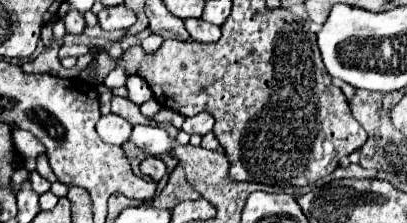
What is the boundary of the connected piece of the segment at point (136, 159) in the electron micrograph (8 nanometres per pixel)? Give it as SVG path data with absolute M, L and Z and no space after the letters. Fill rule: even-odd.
M125 142L125 144L123 144L123 150L125 150L125 156L129 158L129 162L131 162L131 166L133 166L133 172L141 176L141 172L139 172L139 162L141 162L143 158L147 158L147 154L143 154L143 152L141 152L135 144L131 144L131 142Z

